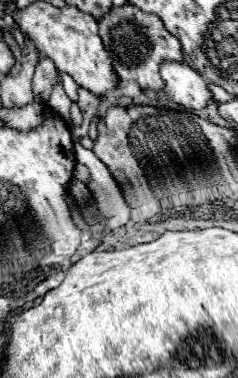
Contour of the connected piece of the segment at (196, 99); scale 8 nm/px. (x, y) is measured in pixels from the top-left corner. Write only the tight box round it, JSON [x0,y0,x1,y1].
[161,62,211,110]

